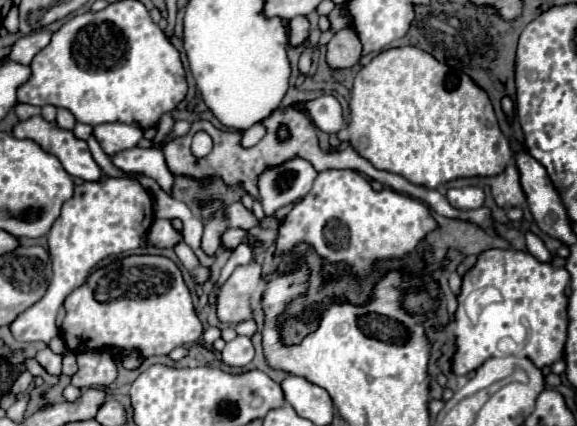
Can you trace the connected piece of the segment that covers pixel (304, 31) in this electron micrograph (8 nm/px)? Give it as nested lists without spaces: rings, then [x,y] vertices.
[[[296,16],[290,20],[290,42],[292,46],[300,46],[308,40],[308,20],[306,16]]]

